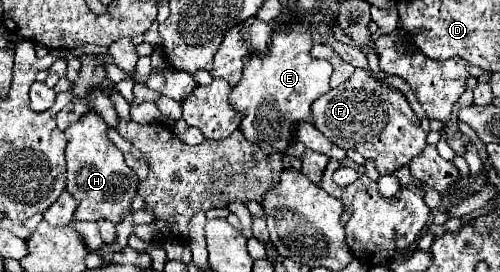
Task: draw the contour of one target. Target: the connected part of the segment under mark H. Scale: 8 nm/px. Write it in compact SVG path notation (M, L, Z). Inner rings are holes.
M90 111L84 119L72 123L64 133L68 137L66 145L66 163L68 163L68 179L66 191L78 199L78 207L74 211L74 221L100 221L108 219L112 223L120 223L132 209L130 203L138 189L138 177L134 169L124 163L120 149L108 139L106 123L96 113Z

